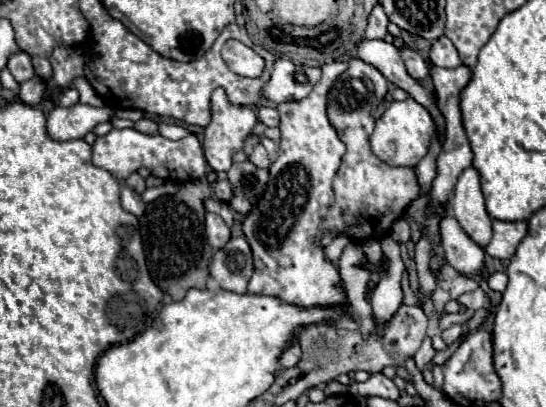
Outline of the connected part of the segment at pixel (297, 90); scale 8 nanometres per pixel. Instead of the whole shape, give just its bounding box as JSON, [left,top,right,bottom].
[263,59,321,103]

